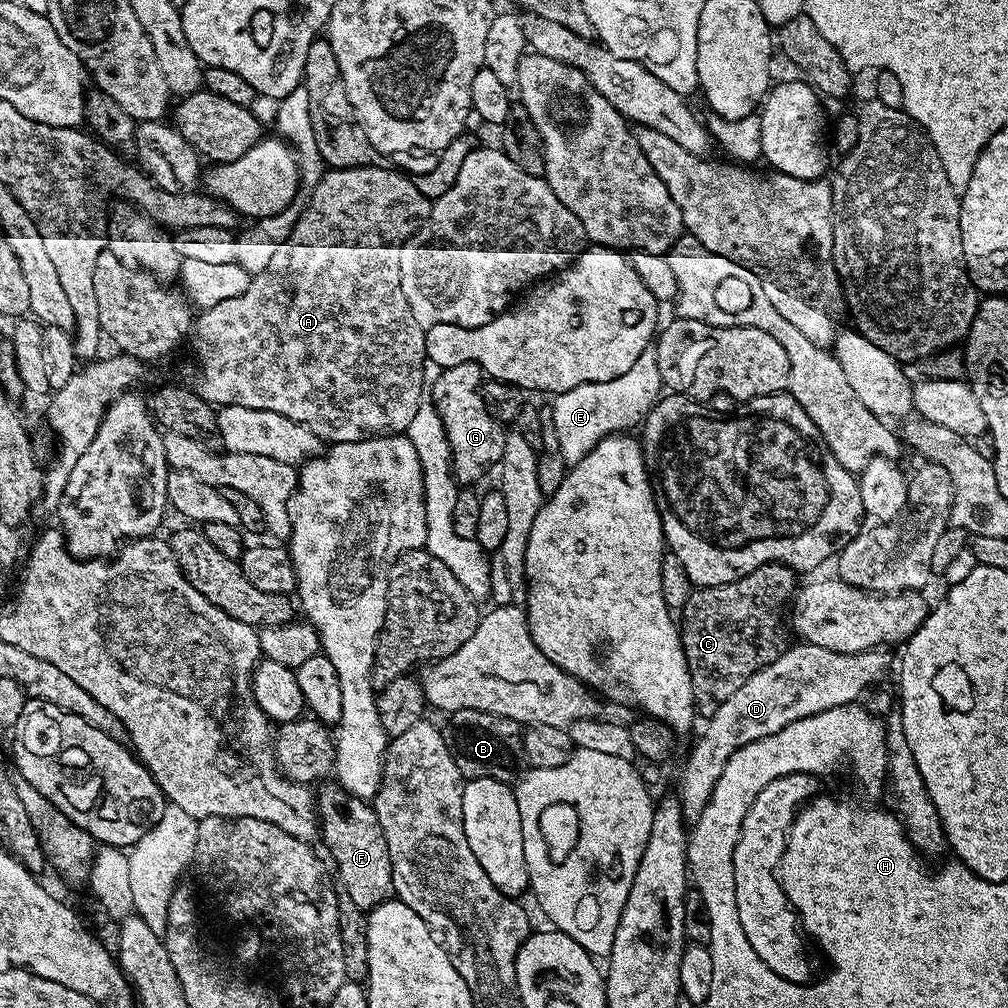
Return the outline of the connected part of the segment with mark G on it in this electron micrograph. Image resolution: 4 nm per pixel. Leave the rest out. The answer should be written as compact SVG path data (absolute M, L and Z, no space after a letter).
M462 364L443 370L430 384L430 400L442 418L452 451L452 475L457 485L472 486L488 467L499 465L503 456L505 429L480 397L482 371L477 364Z

